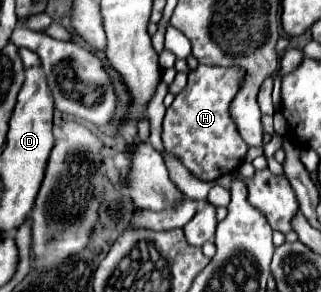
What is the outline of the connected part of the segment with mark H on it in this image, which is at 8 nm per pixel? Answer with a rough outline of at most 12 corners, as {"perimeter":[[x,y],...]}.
{"perimeter":[[200,64],[164,116],[164,150],[212,182],[246,142],[228,106],[244,70]]}

